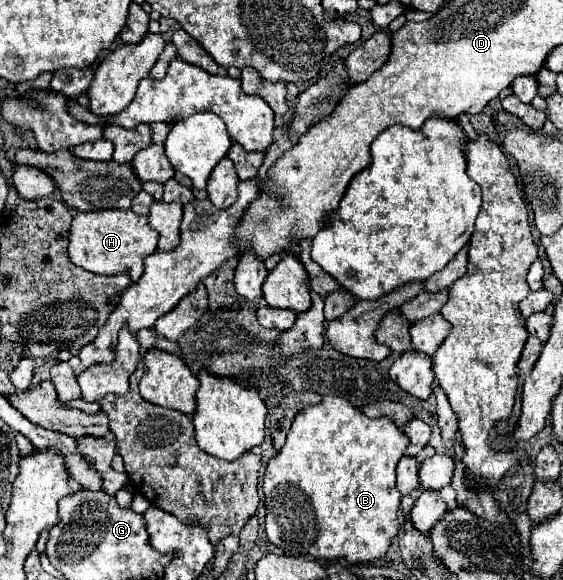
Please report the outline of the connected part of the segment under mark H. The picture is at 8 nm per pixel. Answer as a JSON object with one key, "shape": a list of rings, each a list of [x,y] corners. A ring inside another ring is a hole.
{"shape":[[[103,209],[103,211],[77,211],[69,229],[69,259],[97,275],[131,273],[137,281],[143,275],[143,259],[157,249],[159,233],[151,229],[145,215],[137,215],[133,209]]]}

